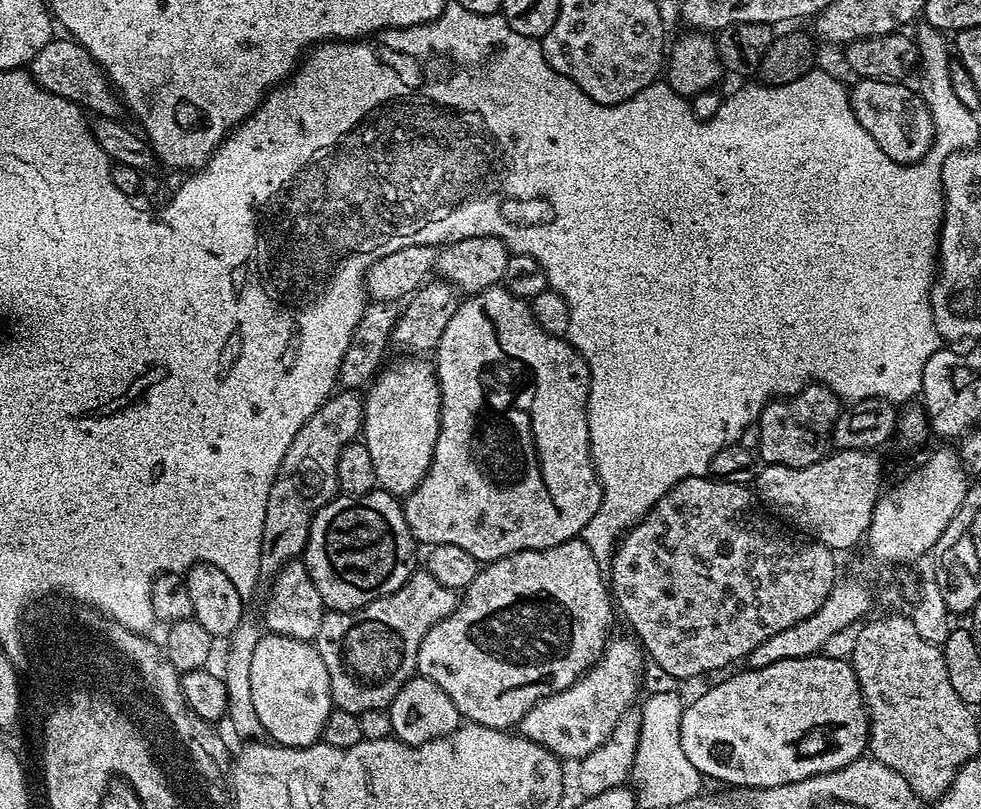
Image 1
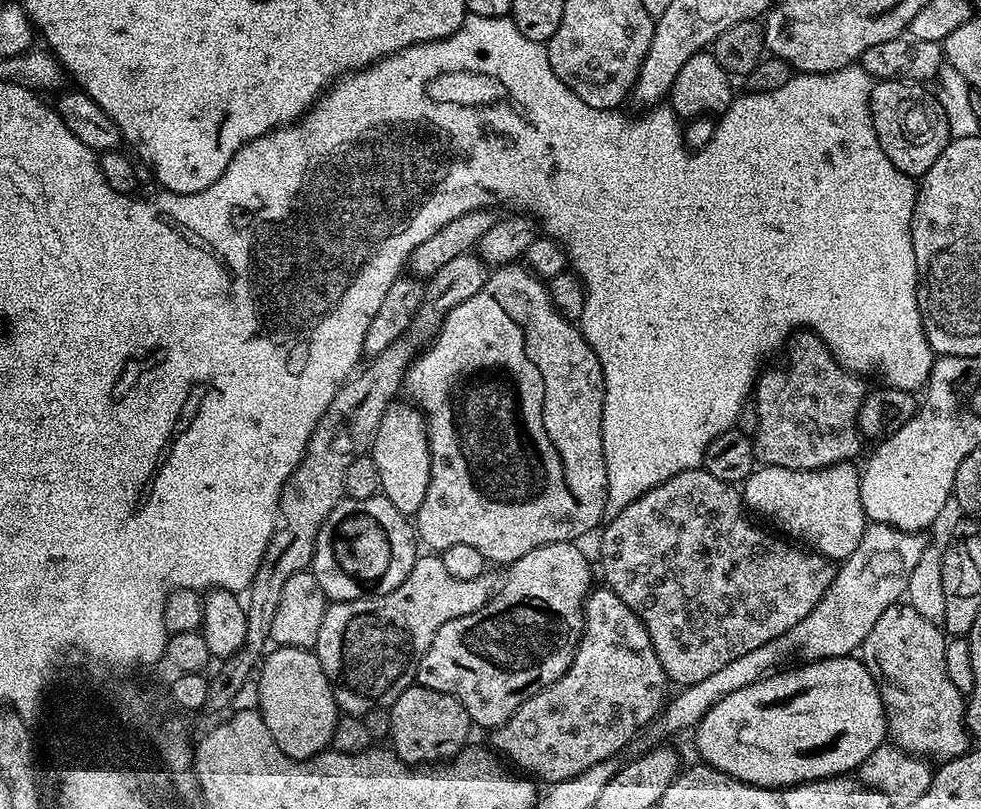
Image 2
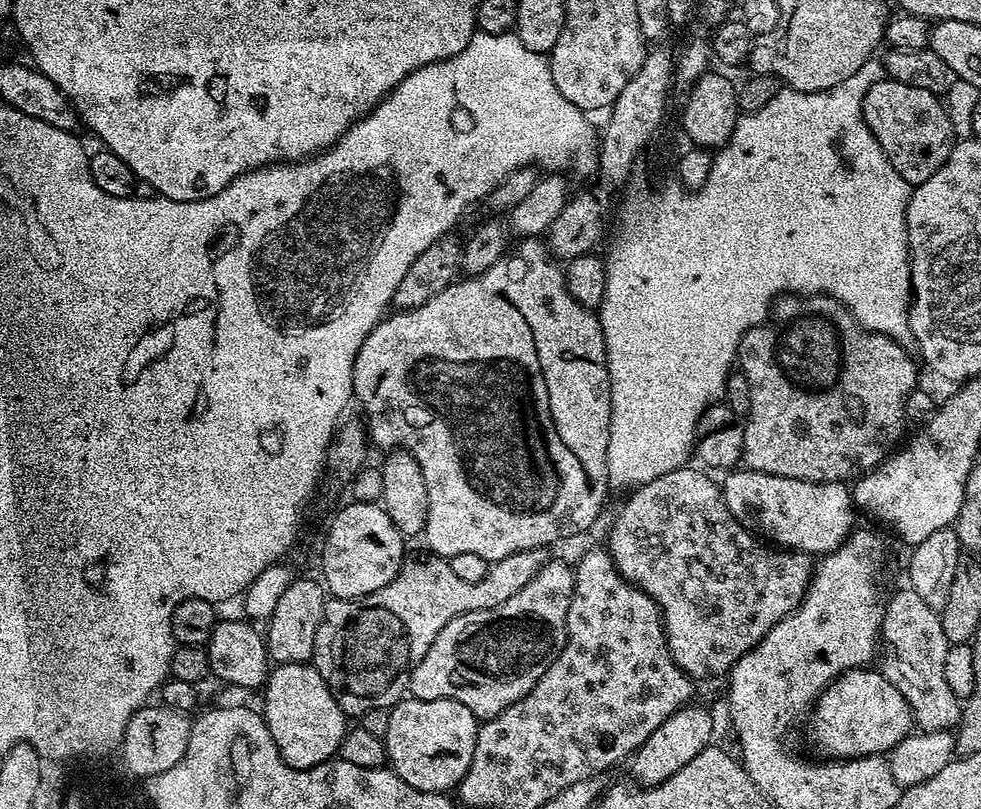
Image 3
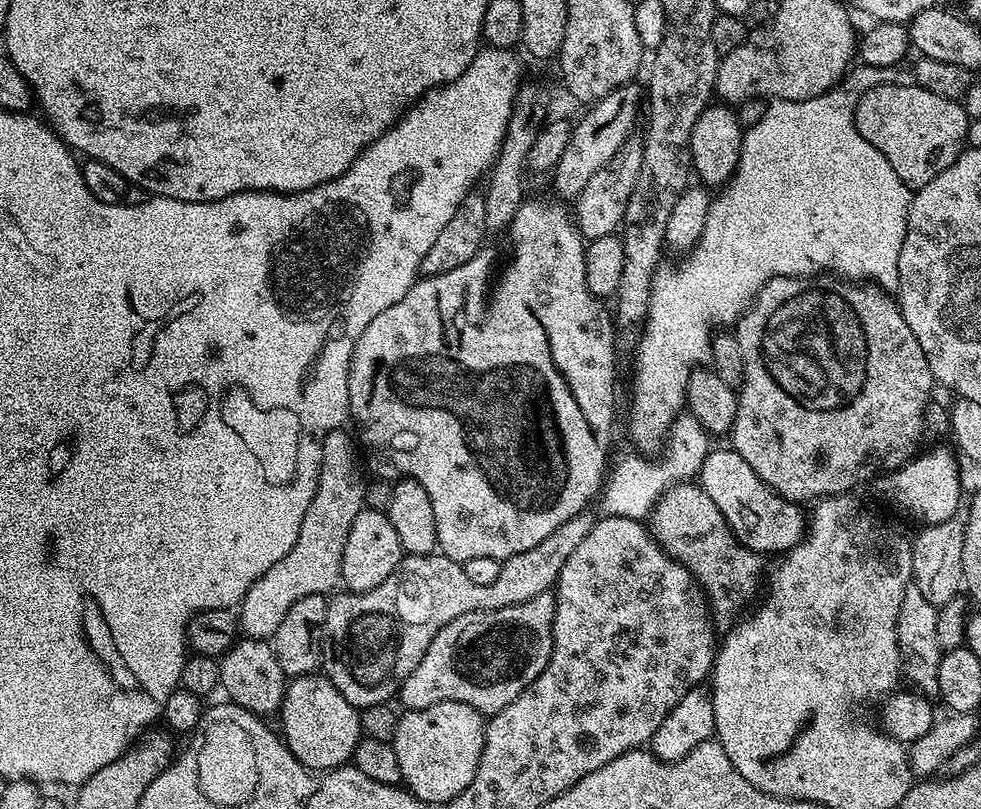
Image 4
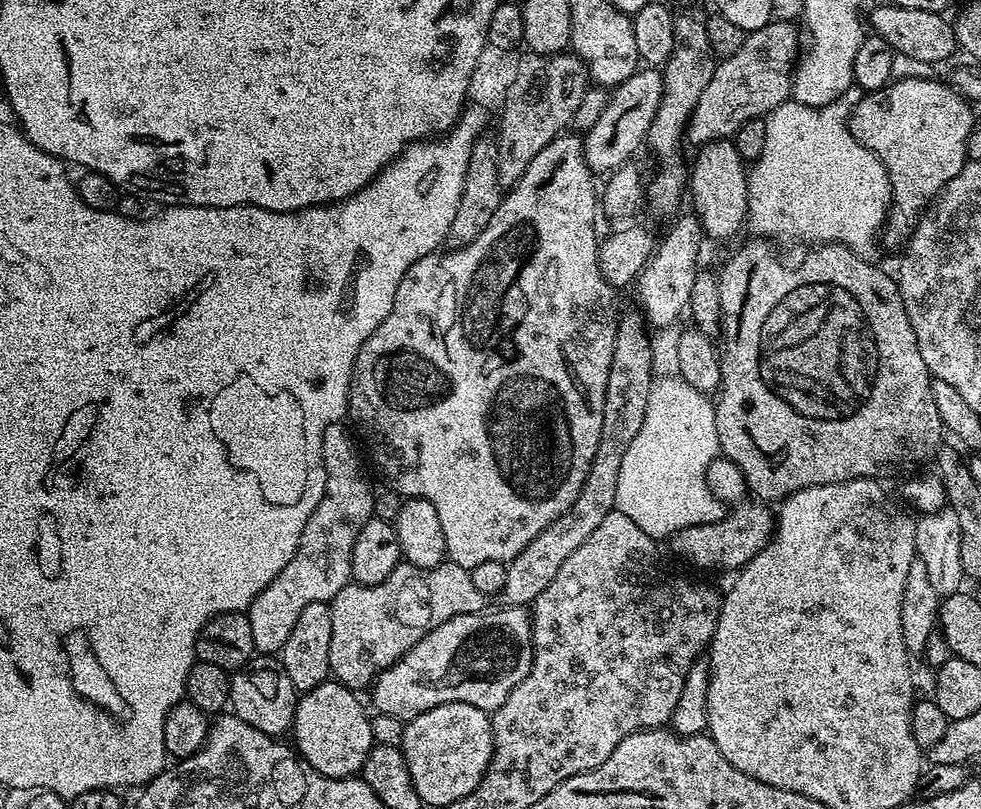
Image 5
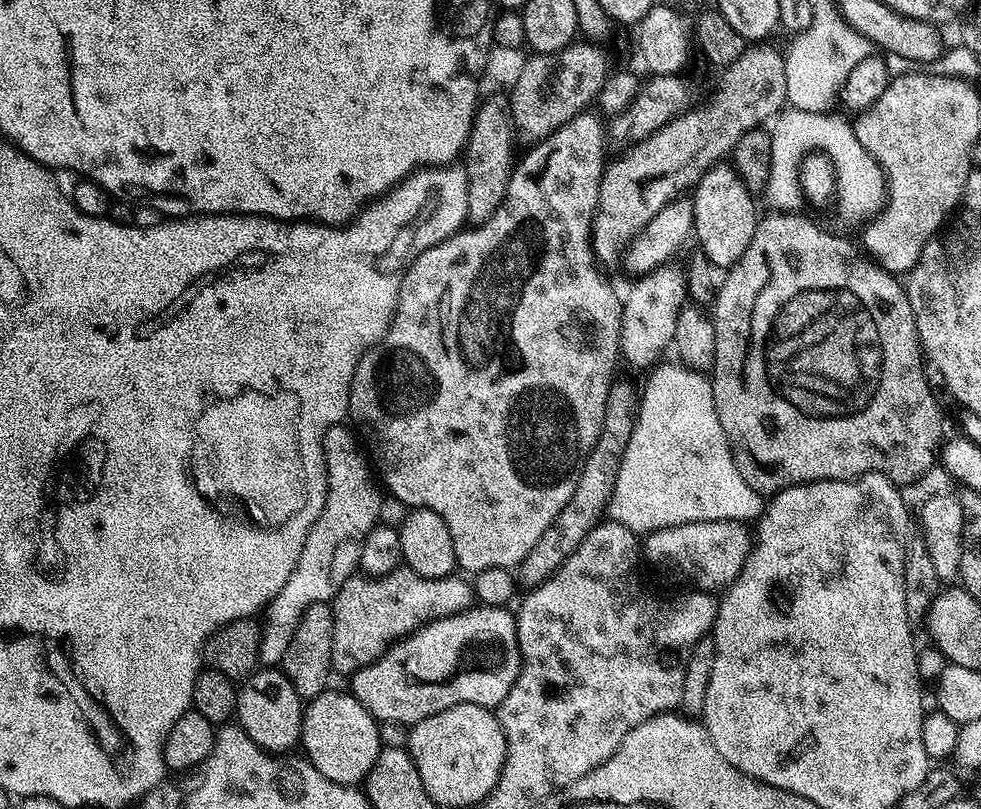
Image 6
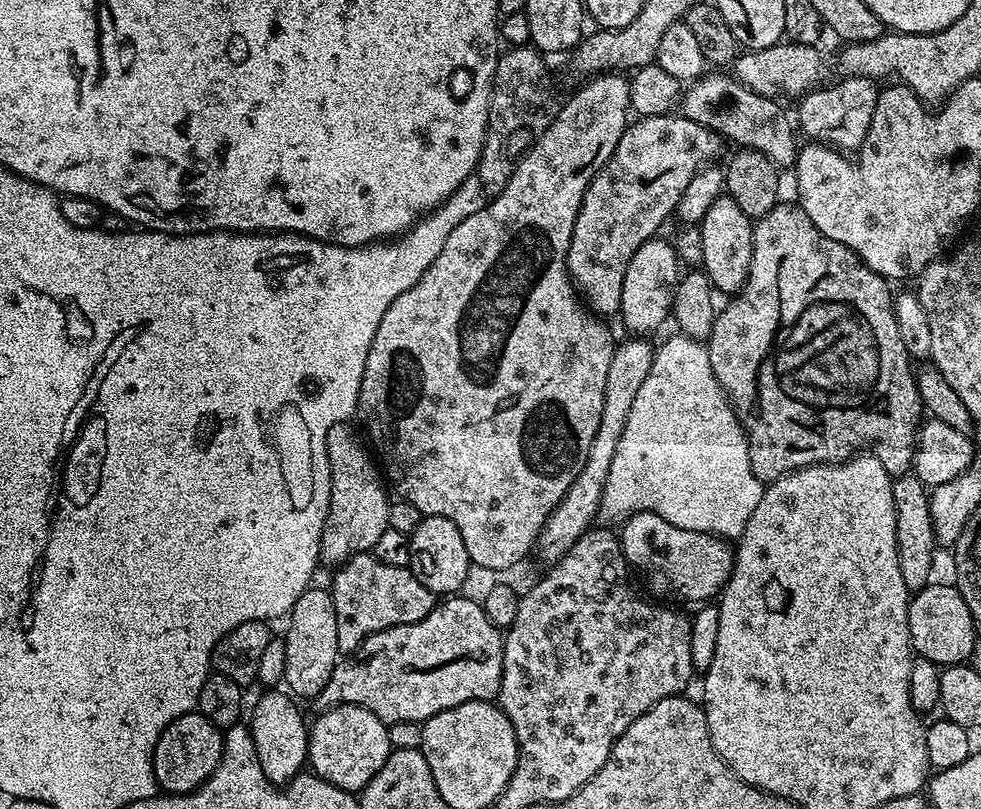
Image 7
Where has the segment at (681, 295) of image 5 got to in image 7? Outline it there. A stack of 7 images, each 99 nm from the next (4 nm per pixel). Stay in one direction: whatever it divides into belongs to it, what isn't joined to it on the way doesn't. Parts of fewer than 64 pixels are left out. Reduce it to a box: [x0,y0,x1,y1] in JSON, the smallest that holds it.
[535,338,653,566]

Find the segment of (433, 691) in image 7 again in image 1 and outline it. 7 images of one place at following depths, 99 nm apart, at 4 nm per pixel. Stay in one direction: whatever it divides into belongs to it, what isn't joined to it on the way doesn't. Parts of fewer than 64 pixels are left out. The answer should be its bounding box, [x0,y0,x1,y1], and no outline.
[416,538,614,729]

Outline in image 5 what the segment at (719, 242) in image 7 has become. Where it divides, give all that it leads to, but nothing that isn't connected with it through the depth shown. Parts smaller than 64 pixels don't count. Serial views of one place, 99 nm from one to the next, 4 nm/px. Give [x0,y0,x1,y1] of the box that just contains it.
[687,139,748,241]

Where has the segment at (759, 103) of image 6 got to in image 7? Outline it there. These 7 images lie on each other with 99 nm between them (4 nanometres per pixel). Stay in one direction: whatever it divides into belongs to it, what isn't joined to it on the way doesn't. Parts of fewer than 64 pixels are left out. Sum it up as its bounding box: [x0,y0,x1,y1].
[568,114,722,318]

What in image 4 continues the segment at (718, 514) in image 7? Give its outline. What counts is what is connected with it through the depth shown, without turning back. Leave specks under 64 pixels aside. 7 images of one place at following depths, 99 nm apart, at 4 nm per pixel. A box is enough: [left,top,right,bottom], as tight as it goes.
[600,414,710,520]

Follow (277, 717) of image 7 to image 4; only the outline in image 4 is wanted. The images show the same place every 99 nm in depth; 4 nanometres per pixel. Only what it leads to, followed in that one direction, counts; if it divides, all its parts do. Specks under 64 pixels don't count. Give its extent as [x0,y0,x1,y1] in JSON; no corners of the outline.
[218,639,286,718]

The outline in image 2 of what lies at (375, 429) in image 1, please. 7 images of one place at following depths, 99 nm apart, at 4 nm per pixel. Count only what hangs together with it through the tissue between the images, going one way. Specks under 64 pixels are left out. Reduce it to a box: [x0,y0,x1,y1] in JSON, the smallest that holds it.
[370,402,430,517]

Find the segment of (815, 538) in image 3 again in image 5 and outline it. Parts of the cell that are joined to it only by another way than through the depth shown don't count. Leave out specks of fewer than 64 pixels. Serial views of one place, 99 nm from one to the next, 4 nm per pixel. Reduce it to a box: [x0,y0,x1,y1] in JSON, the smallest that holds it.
[671,458,774,570]

